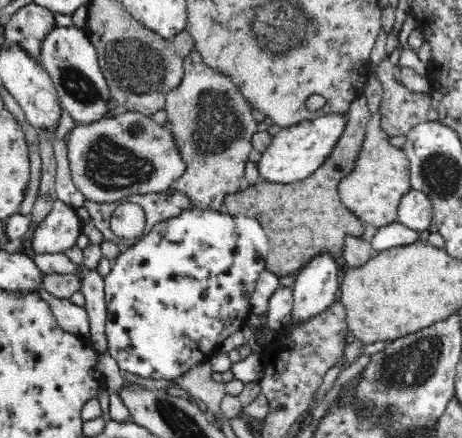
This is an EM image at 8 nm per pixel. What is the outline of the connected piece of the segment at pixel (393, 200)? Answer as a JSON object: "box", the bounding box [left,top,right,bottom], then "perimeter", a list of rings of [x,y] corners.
{"box":[338,111,412,229],"perimeter":[[[380,111],[370,117],[368,127],[366,127],[366,137],[364,137],[364,143],[362,143],[362,151],[358,153],[354,169],[338,185],[338,193],[340,193],[342,203],[362,223],[370,223],[376,229],[382,229],[382,227],[392,225],[392,223],[398,221],[400,201],[412,189],[410,159],[404,153],[404,149],[394,147],[388,141],[390,135],[382,129],[380,119],[382,119]]]}

